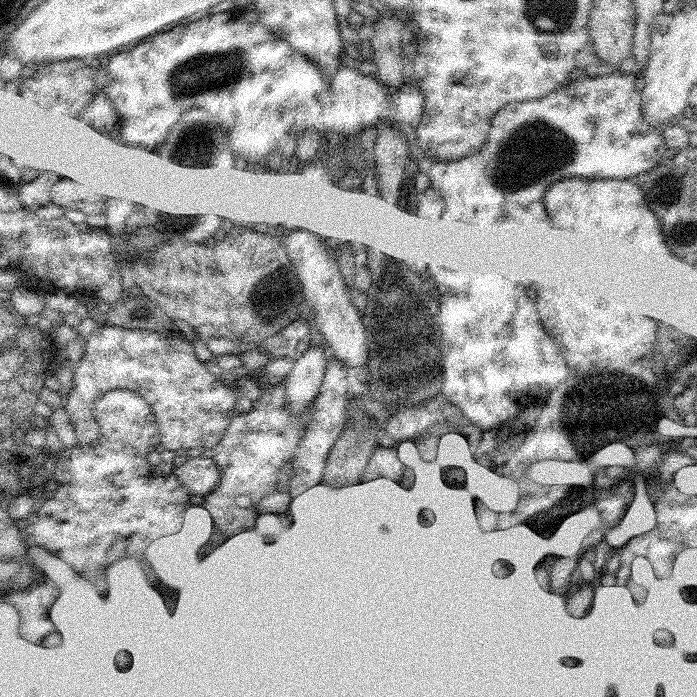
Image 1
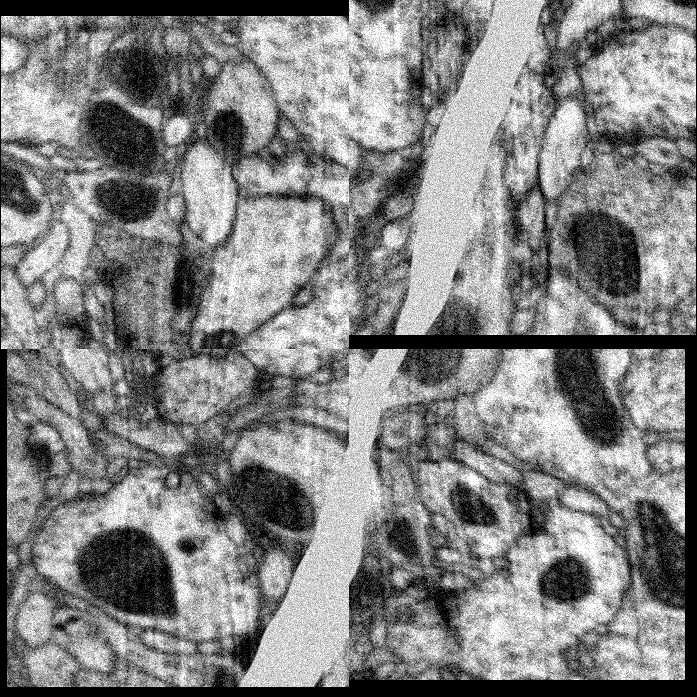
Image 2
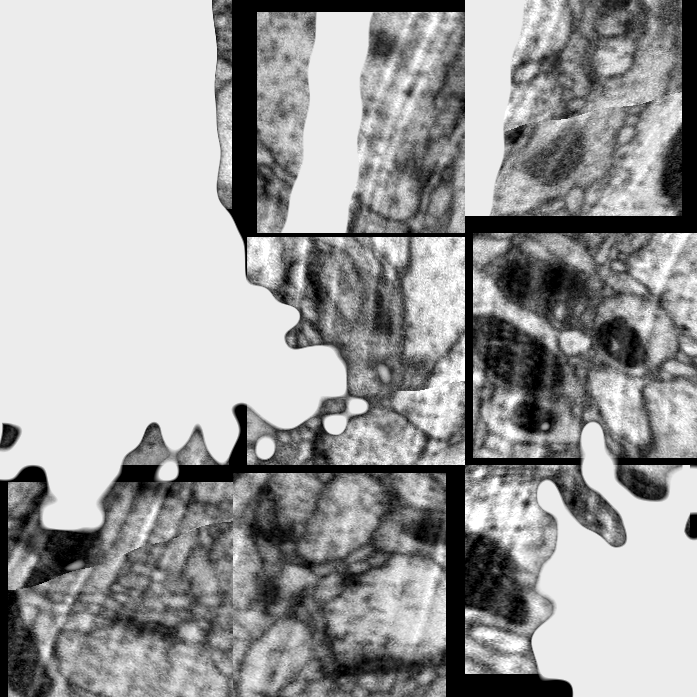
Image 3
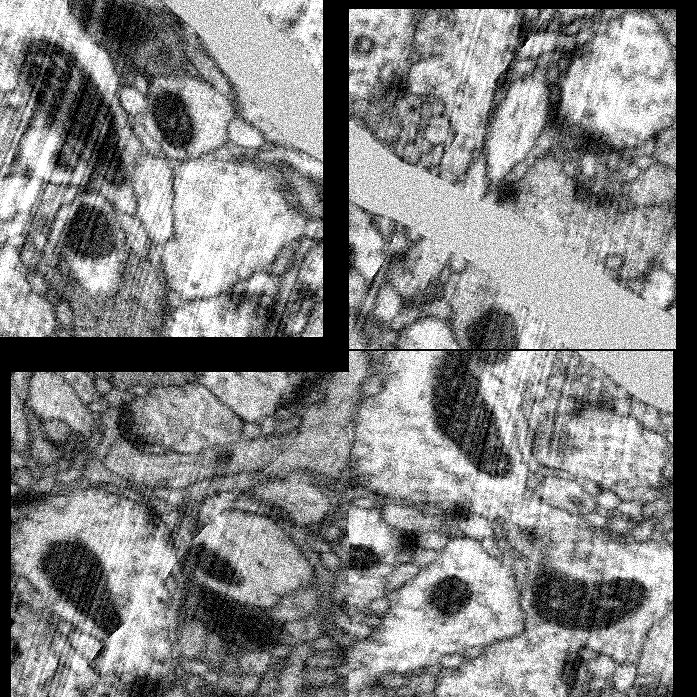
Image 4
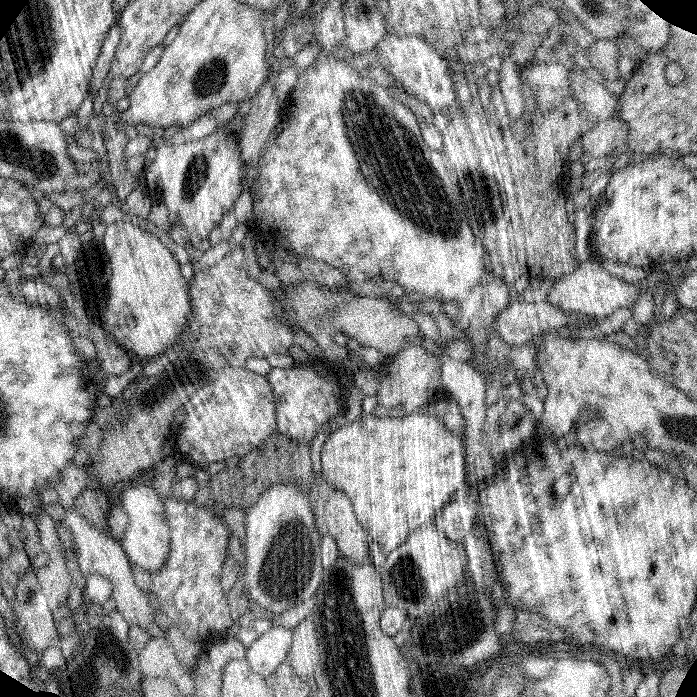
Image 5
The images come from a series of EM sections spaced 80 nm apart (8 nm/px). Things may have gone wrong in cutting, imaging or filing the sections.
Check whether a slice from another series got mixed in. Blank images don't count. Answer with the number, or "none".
none

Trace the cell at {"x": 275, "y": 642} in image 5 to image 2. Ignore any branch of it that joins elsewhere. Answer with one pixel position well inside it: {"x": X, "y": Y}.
{"x": 50, "y": 250}

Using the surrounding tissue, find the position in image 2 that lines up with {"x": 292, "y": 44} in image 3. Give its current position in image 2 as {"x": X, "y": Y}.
{"x": 332, "y": 24}

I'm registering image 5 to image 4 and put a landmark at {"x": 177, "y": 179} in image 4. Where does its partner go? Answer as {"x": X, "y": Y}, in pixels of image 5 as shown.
{"x": 377, "y": 539}

